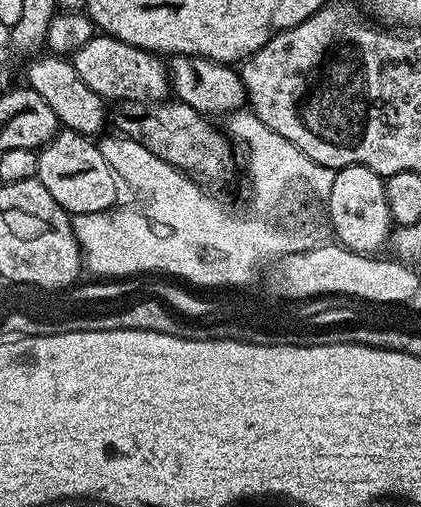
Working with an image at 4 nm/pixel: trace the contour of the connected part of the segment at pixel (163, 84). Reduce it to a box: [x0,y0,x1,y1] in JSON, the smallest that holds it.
[71,34,170,102]

